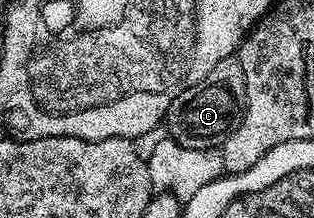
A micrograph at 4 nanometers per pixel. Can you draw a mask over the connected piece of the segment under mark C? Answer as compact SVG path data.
M236 57L219 61L203 81L183 89L175 101L171 101L169 112L163 123L167 128L168 138L181 146L191 149L207 150L220 148L226 137L237 128L241 114L245 111L245 78L243 65Z

